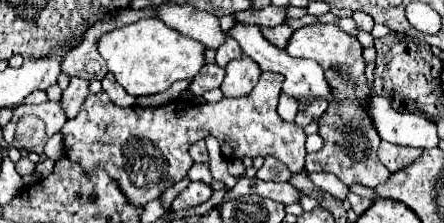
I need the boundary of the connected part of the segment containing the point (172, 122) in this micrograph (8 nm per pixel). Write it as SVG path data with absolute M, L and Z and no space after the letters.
M263 72L249 96L223 98L215 104L171 102L157 108L119 108L105 92L91 94L85 98L77 118L67 120L61 128L65 154L71 162L77 162L85 170L93 170L93 166L103 168L119 182L129 202L137 206L145 206L147 202L159 198L167 186L187 176L193 166L187 152L189 146L213 134L220 142L224 158L273 156L291 172L303 172L307 154L303 128L283 122L277 114L281 82L281 74Z

